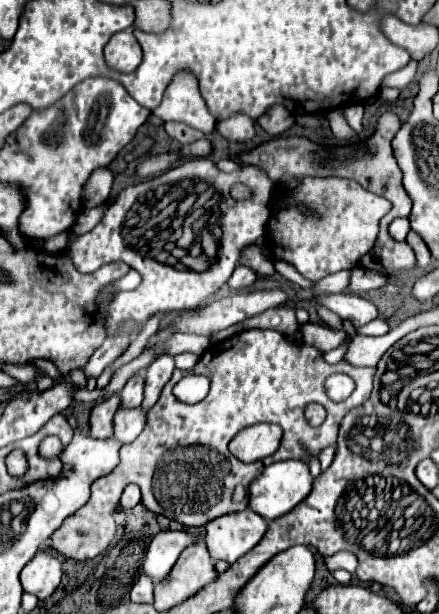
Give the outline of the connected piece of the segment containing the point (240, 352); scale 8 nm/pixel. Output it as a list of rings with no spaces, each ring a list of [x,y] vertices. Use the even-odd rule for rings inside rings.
[[[257,328],[245,330],[219,342],[217,346],[211,346],[199,358],[193,370],[173,372],[171,380],[165,384],[161,392],[161,398],[157,400],[157,404],[151,408],[147,416],[145,430],[139,434],[135,442],[121,446],[119,466],[111,474],[93,482],[89,502],[61,524],[61,528],[51,536],[53,540],[51,546],[63,556],[75,558],[75,560],[91,560],[99,556],[116,535],[113,514],[123,488],[135,482],[141,488],[143,504],[157,504],[157,496],[153,496],[153,472],[157,464],[161,464],[161,456],[165,456],[165,452],[173,448],[207,446],[209,450],[221,452],[221,456],[225,456],[225,464],[229,464],[229,472],[225,472],[225,476],[221,476],[221,484],[217,484],[217,500],[209,500],[209,504],[205,504],[205,508],[197,508],[197,512],[169,512],[171,520],[177,520],[189,528],[199,528],[209,524],[209,520],[215,520],[217,516],[225,516],[227,512],[245,510],[247,486],[267,464],[289,460],[289,458],[309,462],[311,458],[317,458],[323,448],[335,444],[341,418],[349,410],[369,400],[371,388],[373,388],[373,376],[375,376],[375,368],[353,366],[349,362],[339,362],[335,366],[327,364],[319,348],[303,344],[303,342],[291,342],[285,334],[279,334],[275,330],[257,330]],[[337,372],[347,374],[355,380],[353,394],[345,398],[343,402],[331,400],[323,386],[325,380]],[[187,374],[211,376],[211,392],[207,394],[205,400],[197,404],[185,404],[175,398],[173,386]],[[311,402],[321,404],[327,410],[327,418],[321,426],[309,426],[305,418],[305,406]],[[259,422],[279,424],[283,428],[283,440],[279,450],[273,456],[257,460],[253,464],[245,464],[233,454],[229,458],[227,446],[233,440],[233,436],[239,430]]]

